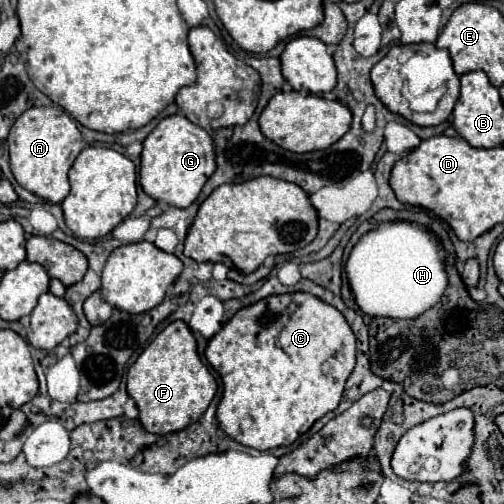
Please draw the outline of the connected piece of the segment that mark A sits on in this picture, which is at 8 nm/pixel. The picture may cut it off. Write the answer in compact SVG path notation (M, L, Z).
M56 105L28 108L20 118L16 118L7 143L10 168L16 182L28 192L60 204L70 192L68 170L84 148L82 134L70 115L64 114Z

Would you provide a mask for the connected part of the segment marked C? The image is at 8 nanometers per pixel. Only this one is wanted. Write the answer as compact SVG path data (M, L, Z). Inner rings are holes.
M306 292L274 294L238 310L232 320L208 340L206 360L220 374L224 384L216 412L220 428L244 446L270 450L290 446L308 432L318 418L338 408L344 384L356 364L356 336L346 318L320 298Z

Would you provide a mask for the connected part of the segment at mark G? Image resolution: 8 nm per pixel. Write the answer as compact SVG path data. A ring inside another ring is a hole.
M184 114L164 118L144 140L140 186L148 196L152 196L158 202L188 208L198 198L202 186L214 170L216 164L212 136L204 128L192 124Z

